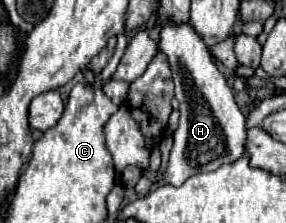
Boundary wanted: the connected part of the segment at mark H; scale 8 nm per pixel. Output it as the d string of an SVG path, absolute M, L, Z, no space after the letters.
M167 23L167 27L161 29L161 49L169 57L175 81L175 97L181 103L181 119L173 135L173 149L165 169L165 181L169 185L181 185L191 175L215 171L225 163L235 163L245 153L247 119L235 103L233 91L225 77L215 67L205 43L199 39L199 35L195 35L189 23L179 27Z

